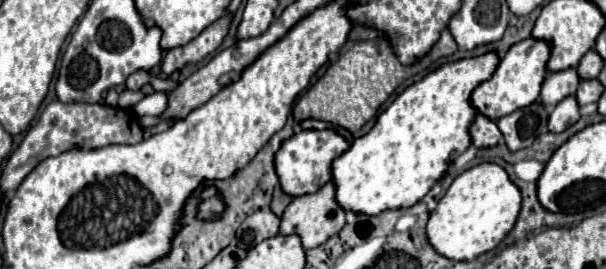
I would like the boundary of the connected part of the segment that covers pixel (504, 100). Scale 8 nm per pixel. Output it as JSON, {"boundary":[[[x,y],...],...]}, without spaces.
{"boundary":[[[526,38],[518,44],[514,44],[506,56],[500,58],[500,64],[494,72],[494,76],[486,82],[482,82],[474,94],[472,94],[472,104],[476,106],[476,110],[484,116],[488,116],[490,120],[500,120],[502,116],[508,116],[512,112],[516,112],[518,108],[524,108],[528,104],[532,104],[538,96],[540,96],[540,88],[542,82],[548,74],[548,64],[550,60],[550,44],[546,40],[538,40],[538,38]]]}

